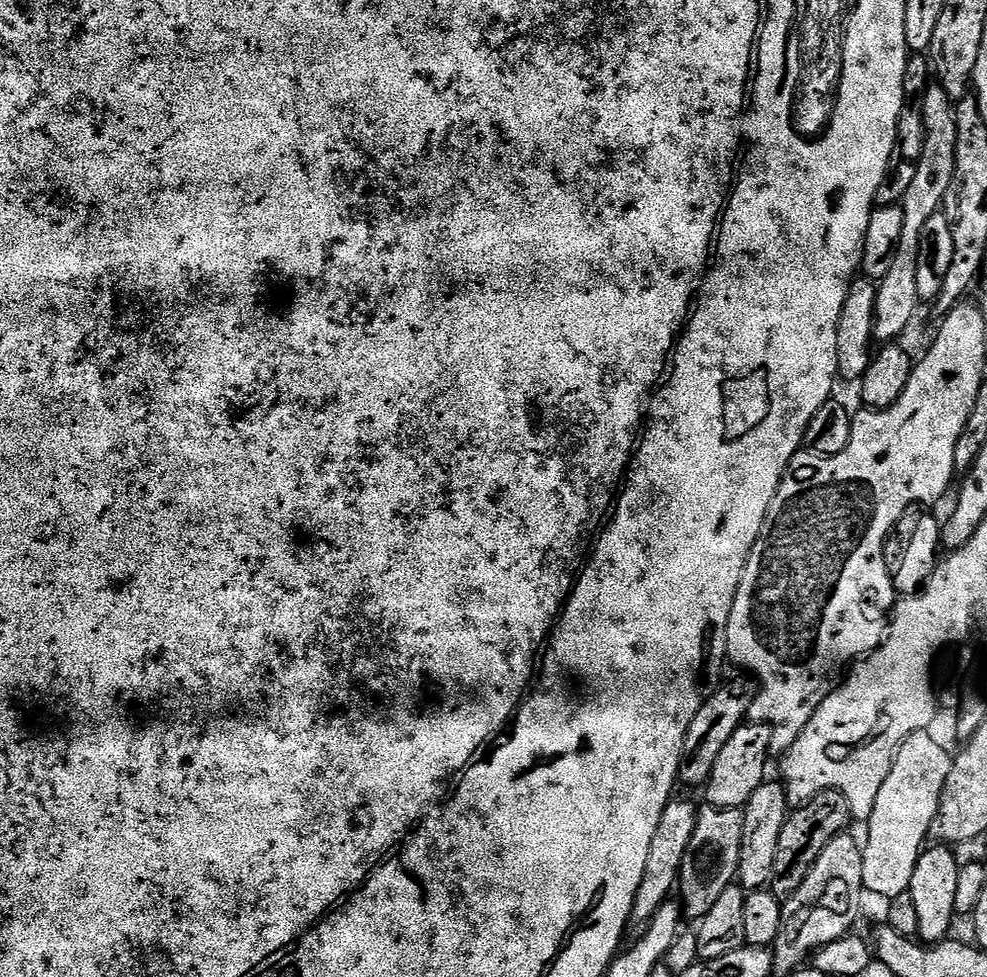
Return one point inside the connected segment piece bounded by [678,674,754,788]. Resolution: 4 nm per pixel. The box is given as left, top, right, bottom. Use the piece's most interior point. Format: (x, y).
(727, 710)

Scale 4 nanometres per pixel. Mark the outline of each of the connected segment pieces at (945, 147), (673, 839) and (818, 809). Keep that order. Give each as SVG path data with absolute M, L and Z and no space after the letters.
M939 83L932 85L924 92L924 97L918 101L918 107L924 123L924 145L920 159L914 165L912 181L906 190L902 207L904 222L902 224L902 238L896 251L896 267L886 274L876 293L876 330L875 339L880 342L892 342L908 328L908 323L916 316L916 304L921 298L916 293L916 273L918 250L922 238L922 226L930 222L932 216L943 209L944 200L952 191L952 179L956 169L956 117L954 102L941 88Z
M673 798L668 801L666 810L662 810L662 822L658 822L658 830L654 830L654 842L650 844L650 855L646 858L646 874L642 874L642 886L638 886L638 894L632 907L631 931L643 933L658 914L664 904L669 903L671 894L680 879L682 858L686 854L686 846L690 846L690 838L696 825L697 805L688 800Z
M835 790L822 792L807 804L797 807L785 822L781 841L778 842L776 869L770 880L771 891L781 898L787 898L791 892L798 891L807 882L812 867L820 860L820 855L829 851L828 843L852 819L852 807L848 804L848 798Z

